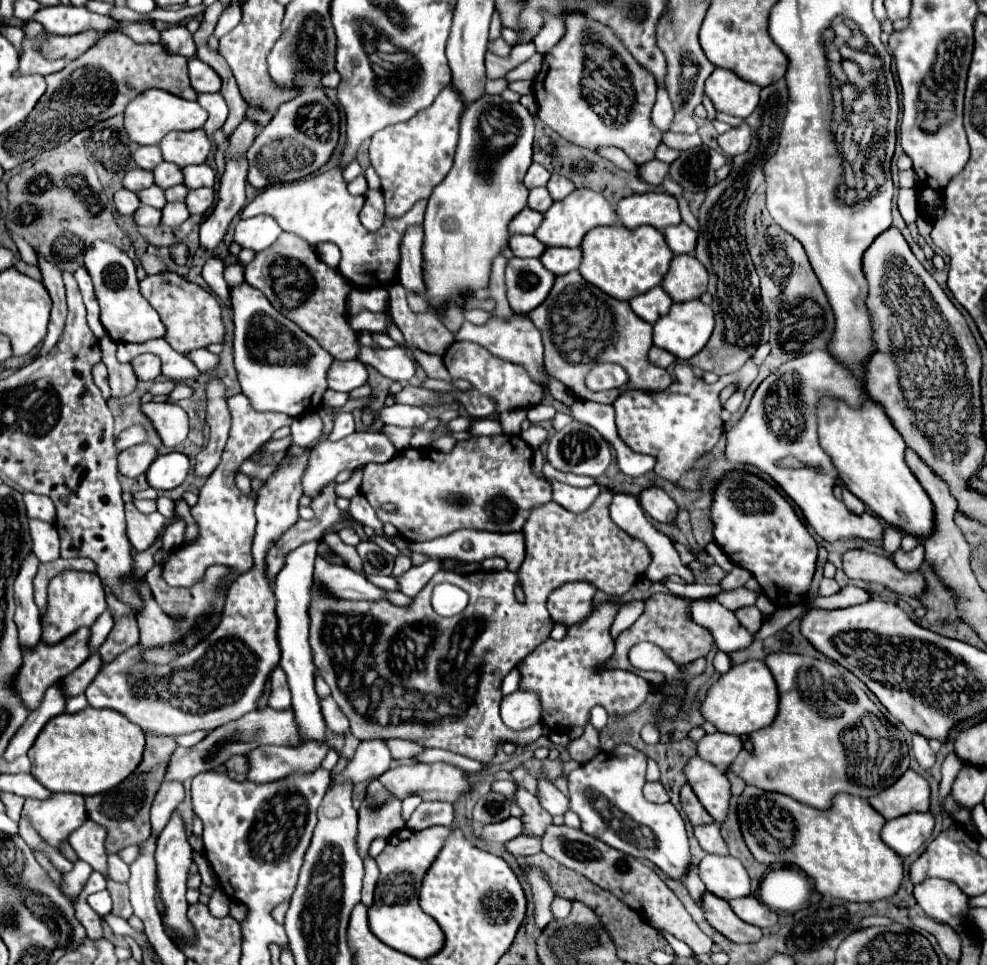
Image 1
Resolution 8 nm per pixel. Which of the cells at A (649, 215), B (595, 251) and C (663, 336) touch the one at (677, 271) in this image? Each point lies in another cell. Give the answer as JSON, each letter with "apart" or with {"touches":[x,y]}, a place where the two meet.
{"A":"apart","B":{"touches":[667,270]},"C":{"touches":[686,300]}}

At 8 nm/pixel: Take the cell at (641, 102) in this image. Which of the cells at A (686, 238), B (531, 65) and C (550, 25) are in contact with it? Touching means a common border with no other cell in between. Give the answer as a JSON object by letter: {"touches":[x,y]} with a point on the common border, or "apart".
{"A":"apart","B":{"touches":[540,69]},"C":{"touches":[561,38]}}

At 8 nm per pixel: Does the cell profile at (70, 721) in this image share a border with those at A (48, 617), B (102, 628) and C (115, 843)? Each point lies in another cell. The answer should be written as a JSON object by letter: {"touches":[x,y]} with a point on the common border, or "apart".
{"A":"apart","B":"apart","C":{"touches":[127,776]}}

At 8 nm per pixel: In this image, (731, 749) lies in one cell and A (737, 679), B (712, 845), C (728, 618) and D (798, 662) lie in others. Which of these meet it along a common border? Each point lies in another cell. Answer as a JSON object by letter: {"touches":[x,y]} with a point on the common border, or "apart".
{"A":{"touches":[731,734]},"B":"apart","C":"apart","D":{"touches":[736,757]}}

